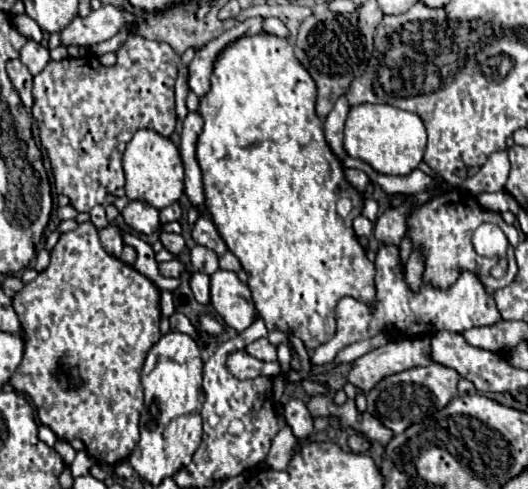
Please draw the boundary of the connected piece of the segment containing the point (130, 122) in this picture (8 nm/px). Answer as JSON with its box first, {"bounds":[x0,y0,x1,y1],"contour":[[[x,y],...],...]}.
{"bounds":[31,35,177,213],"contour":[[[129,35],[127,41],[115,51],[117,61],[111,67],[99,63],[97,57],[89,57],[85,63],[67,57],[61,61],[49,61],[49,65],[33,79],[33,107],[31,113],[39,127],[39,139],[51,161],[55,177],[55,191],[67,195],[69,203],[81,213],[91,211],[103,203],[109,193],[125,185],[121,157],[125,145],[131,141],[135,131],[153,129],[163,137],[175,131],[175,79],[177,79],[177,53],[161,41],[149,41],[141,35]]]}

